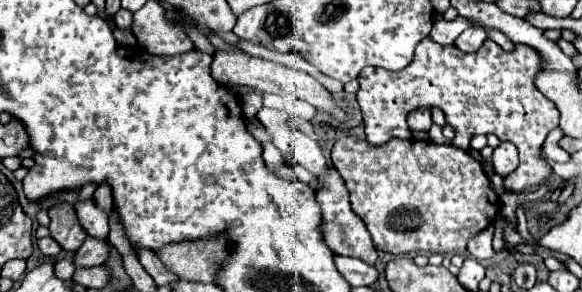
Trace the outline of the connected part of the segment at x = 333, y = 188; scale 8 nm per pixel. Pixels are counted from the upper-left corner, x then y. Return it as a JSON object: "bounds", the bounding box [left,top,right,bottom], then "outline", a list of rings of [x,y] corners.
{"bounds":[317,168,377,264],"outline":[[[329,168],[327,176],[319,178],[325,184],[325,190],[317,190],[317,200],[321,204],[323,210],[323,232],[325,232],[325,240],[327,246],[341,256],[353,256],[353,258],[361,258],[367,264],[375,264],[377,260],[377,250],[373,246],[373,240],[363,224],[363,220],[351,210],[349,206],[349,196],[347,196],[347,188],[339,176],[339,172],[335,168]]]}

